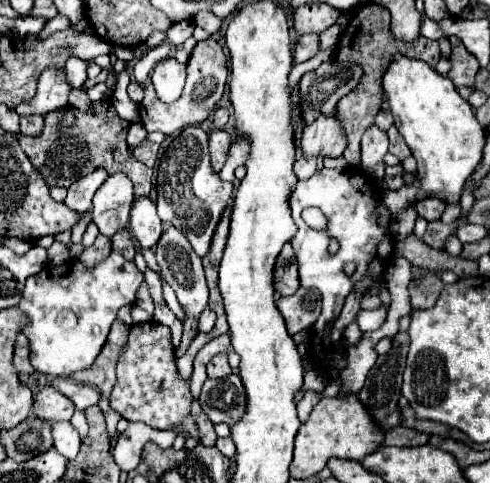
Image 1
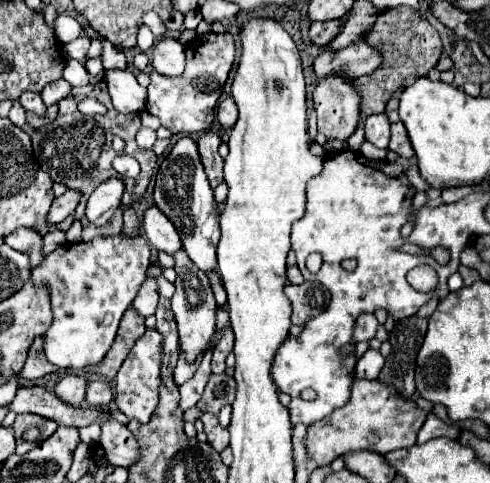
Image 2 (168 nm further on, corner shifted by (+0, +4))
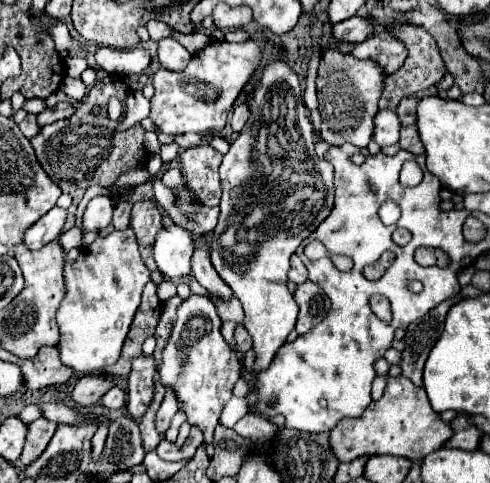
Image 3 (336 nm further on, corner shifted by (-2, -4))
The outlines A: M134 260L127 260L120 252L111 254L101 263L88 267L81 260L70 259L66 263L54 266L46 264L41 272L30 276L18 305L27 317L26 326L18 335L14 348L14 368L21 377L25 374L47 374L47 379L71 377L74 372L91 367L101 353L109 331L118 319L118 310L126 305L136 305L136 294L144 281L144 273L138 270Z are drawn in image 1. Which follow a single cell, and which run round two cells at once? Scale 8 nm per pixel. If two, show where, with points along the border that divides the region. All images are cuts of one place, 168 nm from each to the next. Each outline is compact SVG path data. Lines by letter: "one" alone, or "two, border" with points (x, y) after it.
A: two, border (22, 332), (29, 343), (29, 362), (38, 373)

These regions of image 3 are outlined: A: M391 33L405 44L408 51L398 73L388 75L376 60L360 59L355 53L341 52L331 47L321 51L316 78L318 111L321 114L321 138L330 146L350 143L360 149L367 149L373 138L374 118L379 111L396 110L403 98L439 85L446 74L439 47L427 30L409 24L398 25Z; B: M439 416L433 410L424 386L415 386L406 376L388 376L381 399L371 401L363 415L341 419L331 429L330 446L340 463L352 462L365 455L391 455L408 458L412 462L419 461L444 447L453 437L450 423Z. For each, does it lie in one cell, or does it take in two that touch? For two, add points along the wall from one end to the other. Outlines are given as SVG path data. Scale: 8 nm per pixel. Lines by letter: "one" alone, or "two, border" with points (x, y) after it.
A: two, border (387, 74), (384, 80), (384, 88), (380, 93), (377, 104), (379, 110)
B: one

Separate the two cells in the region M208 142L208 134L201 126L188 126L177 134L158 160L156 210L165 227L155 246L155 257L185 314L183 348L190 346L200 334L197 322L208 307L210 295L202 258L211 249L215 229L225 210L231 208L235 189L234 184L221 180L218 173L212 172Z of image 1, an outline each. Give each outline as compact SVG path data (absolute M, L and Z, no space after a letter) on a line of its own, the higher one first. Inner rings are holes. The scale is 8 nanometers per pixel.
M188 126L180 131L173 142L167 146L167 150L159 155L159 170L156 177L157 201L156 210L164 225L173 227L185 233L185 237L191 243L197 256L204 258L213 241L213 236L219 221L225 210L231 208L234 197L235 185L221 180L218 173L212 172L210 164L209 137L201 126Z
M172 225L164 227L161 239L155 246L155 257L159 267L161 267L162 276L165 277L167 283L175 291L177 300L185 314L185 319L182 321L183 340L181 340L181 346L187 348L194 338L200 334L197 322L199 322L201 312L208 307L210 295L206 284L202 258L195 254L191 243L185 237L185 233L180 232Z

